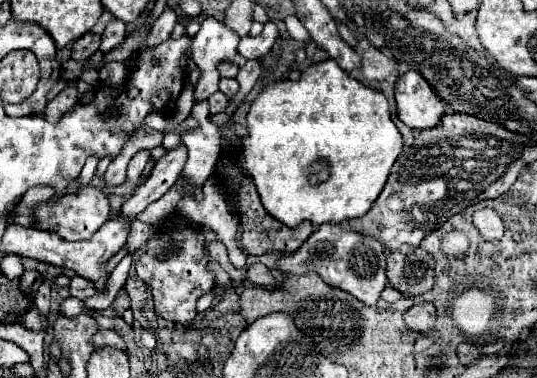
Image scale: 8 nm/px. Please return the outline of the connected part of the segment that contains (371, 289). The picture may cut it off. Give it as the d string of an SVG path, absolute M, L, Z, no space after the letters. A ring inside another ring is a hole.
M322 224L294 254L284 256L278 262L278 268L290 274L316 272L328 284L350 292L354 298L362 300L368 306L374 306L380 298L380 292L386 288L386 248L382 256L382 244L376 238L364 236L354 230L344 230L340 224Z

